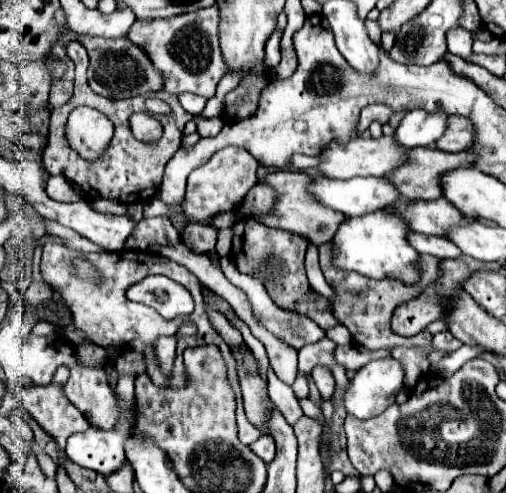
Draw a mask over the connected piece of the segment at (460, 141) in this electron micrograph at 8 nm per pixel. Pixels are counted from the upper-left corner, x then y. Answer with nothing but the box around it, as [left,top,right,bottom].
[437,115,473,153]

